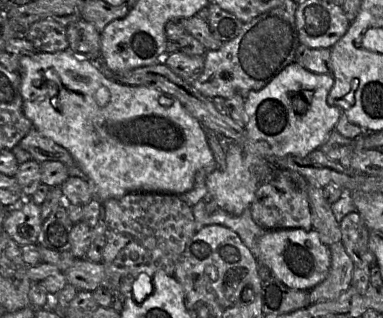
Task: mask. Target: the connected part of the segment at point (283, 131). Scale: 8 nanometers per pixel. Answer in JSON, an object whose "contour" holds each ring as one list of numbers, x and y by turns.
{"contour":[[292,63,264,88,246,94,244,96,246,115,244,128,247,138,244,142,225,144,226,165,224,168,216,167,207,174,205,184,208,192,205,199,212,199,219,209,228,214,239,215,249,208,254,200,259,185,259,176,262,174,262,167,267,163,267,160,270,160,271,157,304,157,310,152,320,149,342,116,338,107,327,102,328,94,333,85,334,78,331,74,313,73,297,63]]}

